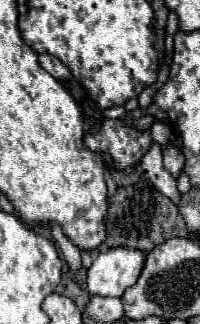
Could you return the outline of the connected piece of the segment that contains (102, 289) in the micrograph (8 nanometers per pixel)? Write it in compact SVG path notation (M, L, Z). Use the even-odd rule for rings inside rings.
M126 247L98 253L86 277L86 287L90 295L122 297L122 293L138 279L144 259L146 255L142 251Z

